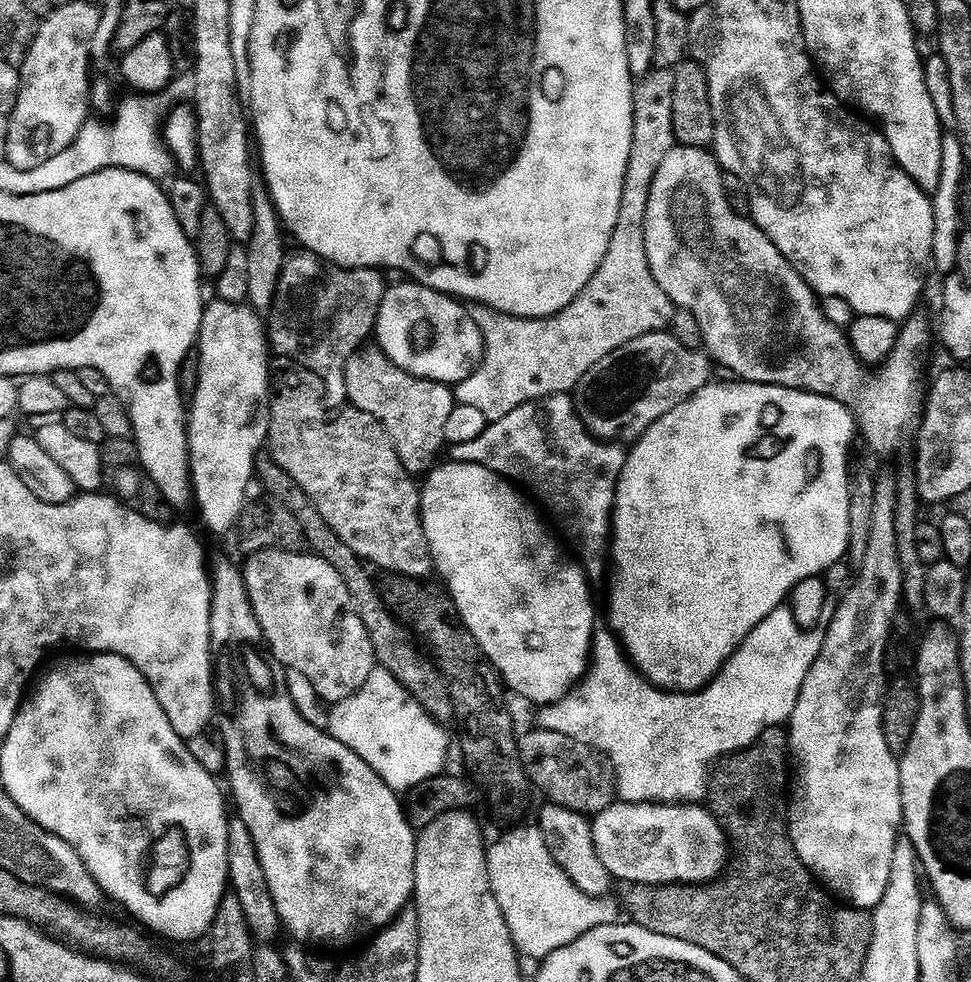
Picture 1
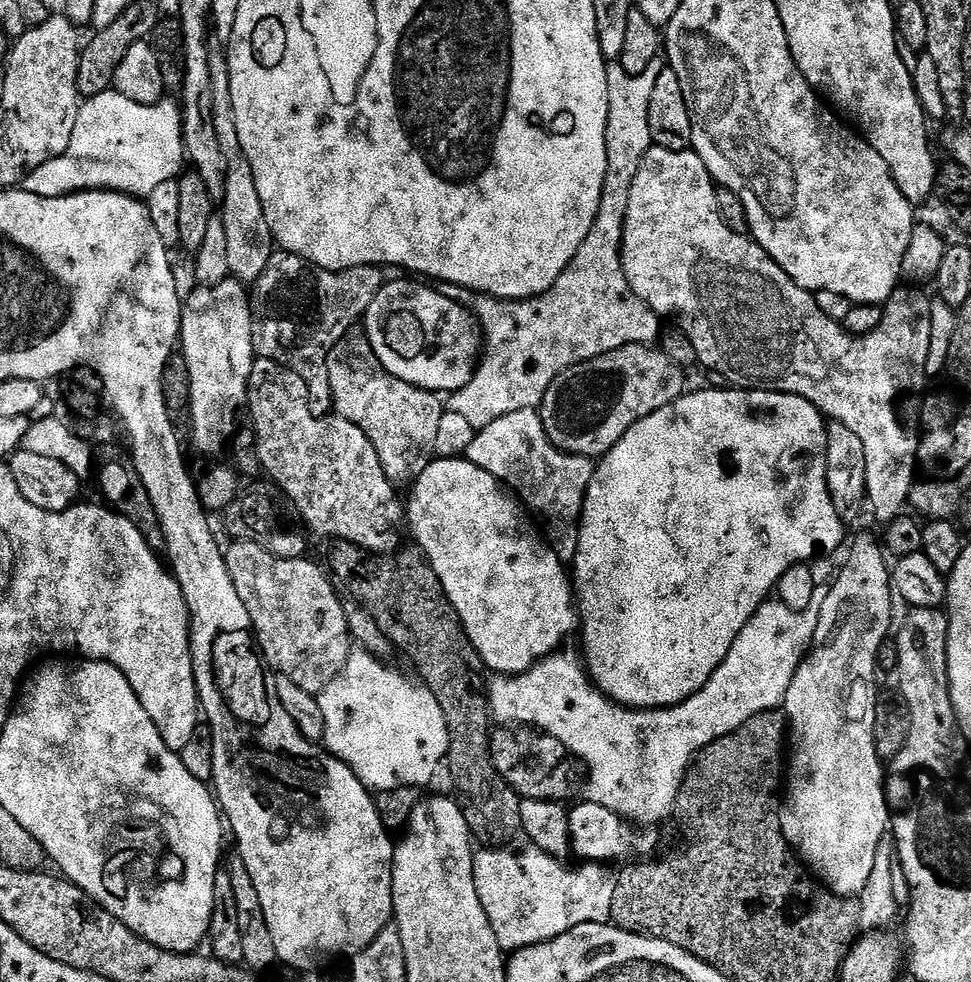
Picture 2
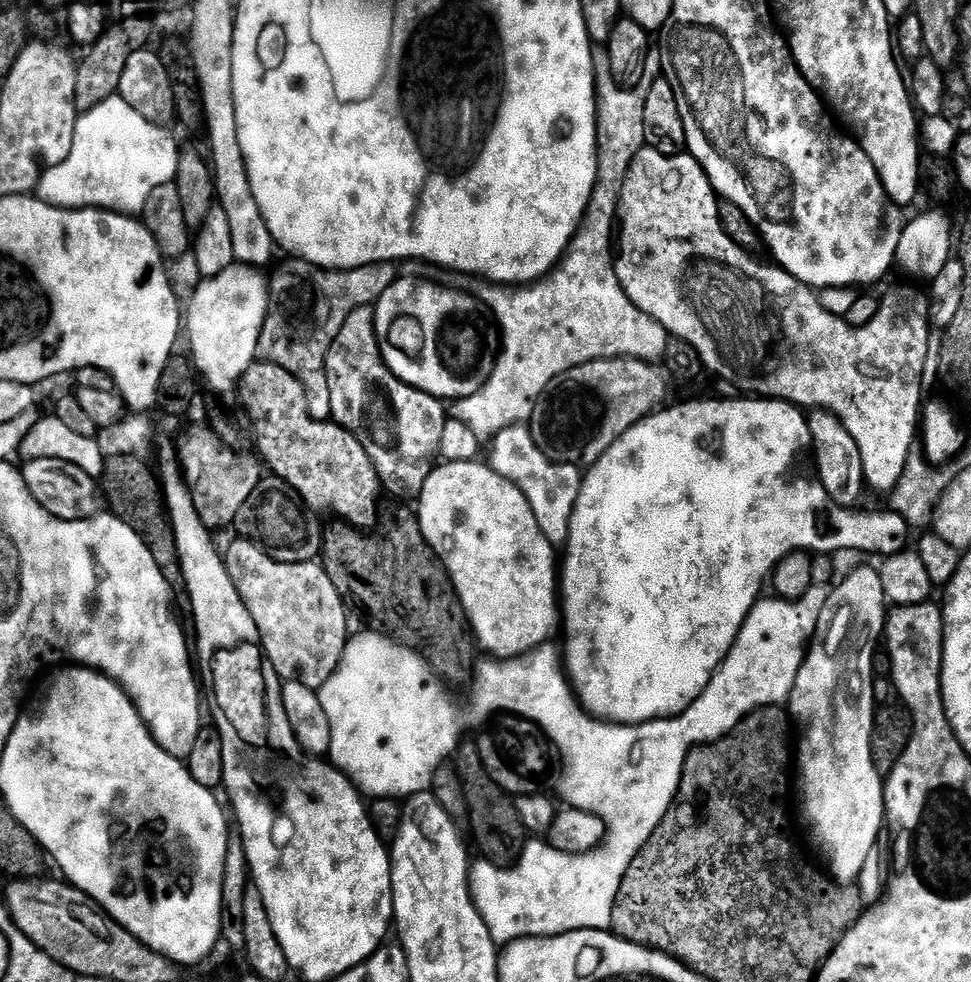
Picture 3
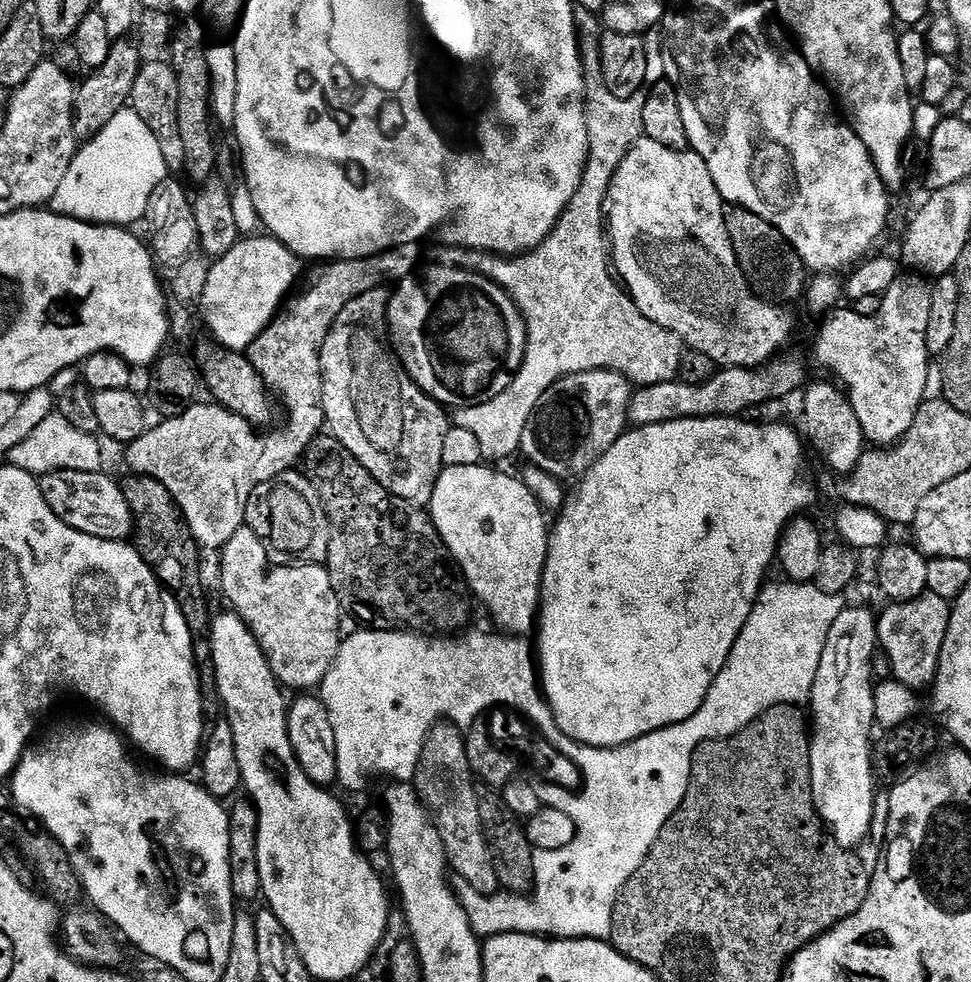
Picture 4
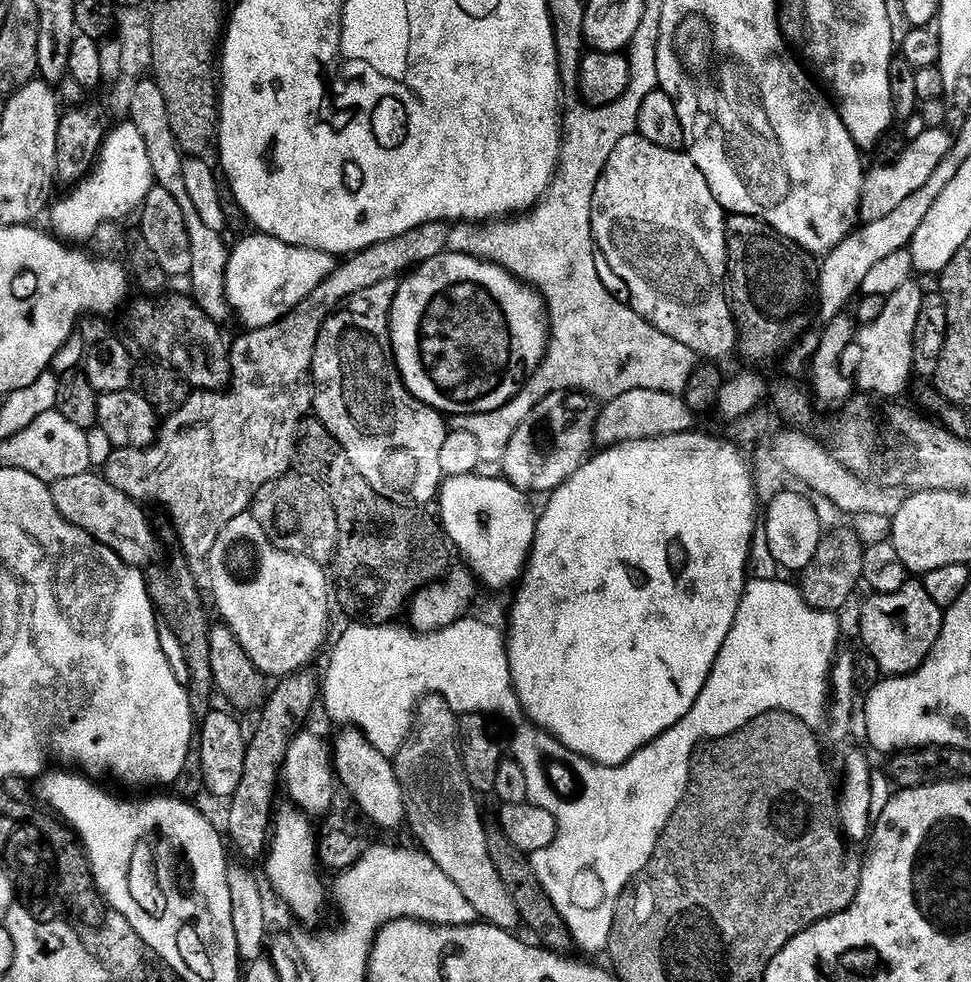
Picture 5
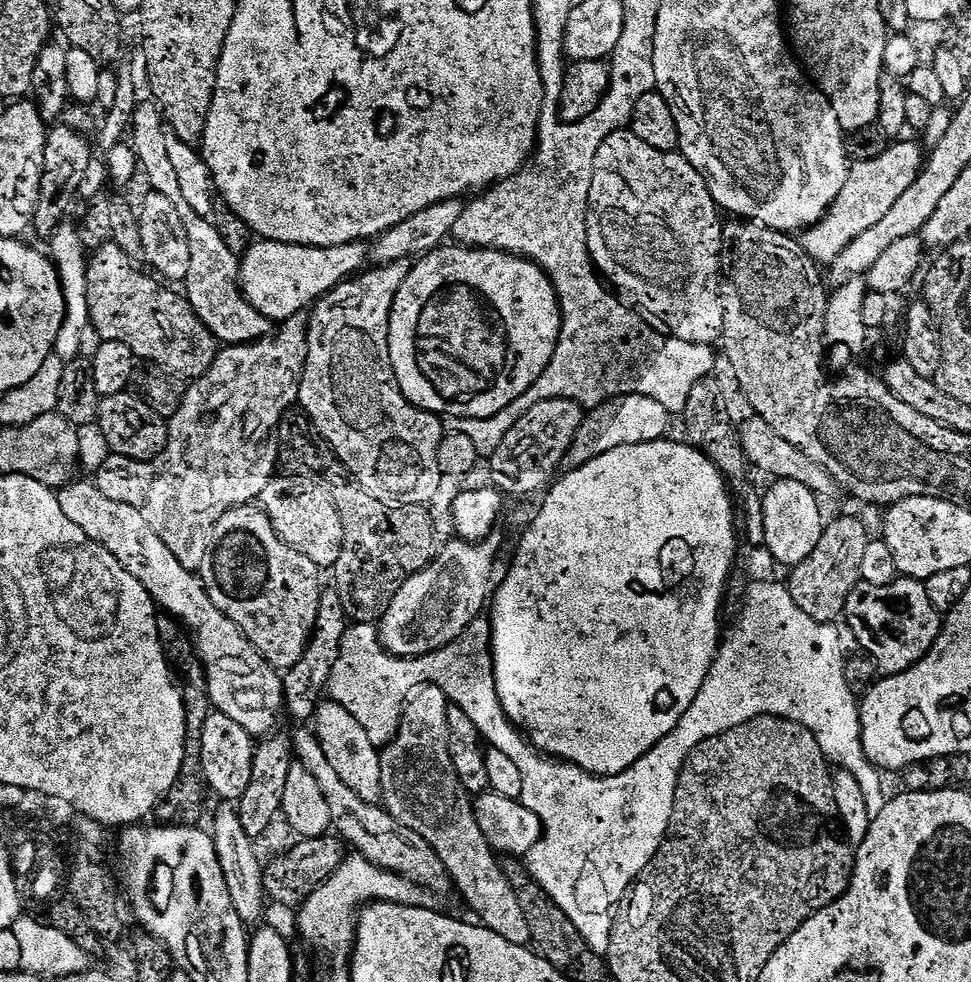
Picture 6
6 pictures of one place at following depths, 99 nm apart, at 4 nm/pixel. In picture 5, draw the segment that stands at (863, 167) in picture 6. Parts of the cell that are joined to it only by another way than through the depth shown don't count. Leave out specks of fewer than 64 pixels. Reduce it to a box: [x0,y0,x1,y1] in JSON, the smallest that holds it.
[860,127,953,221]

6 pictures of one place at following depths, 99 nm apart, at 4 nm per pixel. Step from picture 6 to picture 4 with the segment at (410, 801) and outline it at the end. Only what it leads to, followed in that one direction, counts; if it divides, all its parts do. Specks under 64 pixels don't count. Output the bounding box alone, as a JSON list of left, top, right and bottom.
[414,722,498,894]

